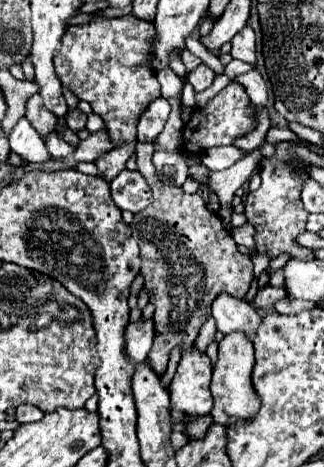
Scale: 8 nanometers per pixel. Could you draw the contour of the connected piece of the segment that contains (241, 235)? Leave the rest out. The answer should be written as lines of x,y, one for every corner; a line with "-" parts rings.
245,223
243,227
233,229
233,239
235,239
239,245
247,245
247,247
251,249
251,255
253,255
253,251
255,251
253,235
255,235
255,229
253,229
249,223

